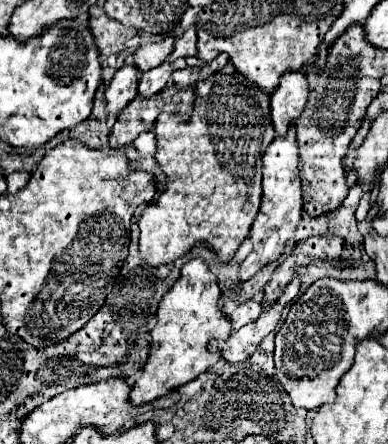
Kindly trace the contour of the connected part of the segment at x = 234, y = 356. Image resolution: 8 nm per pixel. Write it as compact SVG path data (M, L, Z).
M287 294L281 296L271 310L265 310L259 316L259 320L255 320L255 322L243 326L241 330L233 332L227 342L210 340L208 350L212 353L219 350L221 358L225 358L229 364L241 364L241 362L245 362L259 348L261 340L277 328L285 306L289 306L291 302L293 302L291 296L287 296Z

